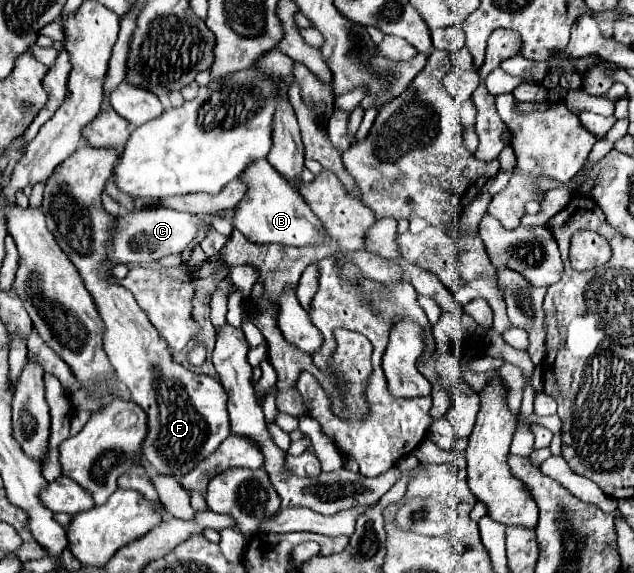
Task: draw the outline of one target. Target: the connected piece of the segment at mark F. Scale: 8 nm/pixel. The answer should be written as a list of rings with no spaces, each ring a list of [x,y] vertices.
[[[80,145],[46,181],[42,211],[48,229],[78,269],[96,303],[100,319],[104,321],[104,351],[116,377],[130,389],[132,399],[148,413],[150,429],[144,441],[144,459],[150,461],[156,473],[186,475],[230,435],[230,419],[226,413],[228,393],[214,377],[196,375],[176,363],[168,345],[158,335],[158,329],[150,323],[142,307],[138,307],[134,295],[110,281],[114,263],[108,253],[118,217],[104,209],[100,195],[110,179],[108,165],[114,163],[116,153]]]

